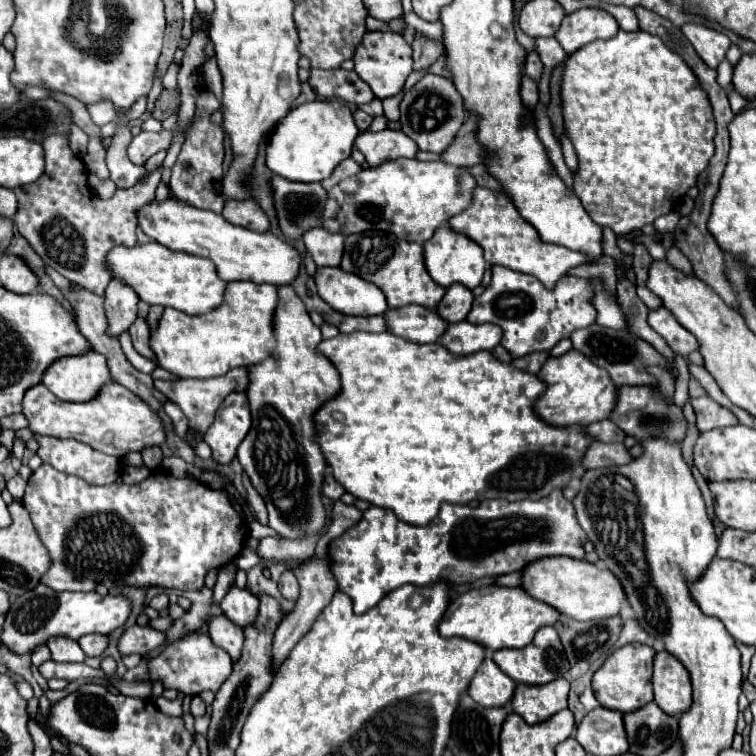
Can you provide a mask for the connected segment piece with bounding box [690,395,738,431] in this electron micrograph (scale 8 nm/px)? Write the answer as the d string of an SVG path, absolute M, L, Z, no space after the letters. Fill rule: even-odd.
M698 397L698 399L690 399L692 409L696 413L696 425L700 431L710 431L716 427L728 427L728 425L736 425L738 421L732 417L732 413L728 413L728 409L716 405L716 401L712 401L710 397Z

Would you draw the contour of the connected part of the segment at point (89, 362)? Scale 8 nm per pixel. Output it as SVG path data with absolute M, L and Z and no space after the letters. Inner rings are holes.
M96 351L60 357L42 375L42 383L62 401L90 401L104 381L112 379L106 357Z

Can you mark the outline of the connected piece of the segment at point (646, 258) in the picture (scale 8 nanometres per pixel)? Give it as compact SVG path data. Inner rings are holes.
M634 245L634 273L636 273L636 285L646 285L646 277L648 277L648 267L652 263L650 253L646 251L644 245Z

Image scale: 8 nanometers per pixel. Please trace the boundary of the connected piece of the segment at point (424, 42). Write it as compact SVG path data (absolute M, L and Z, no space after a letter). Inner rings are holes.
M418 37L412 43L412 49L414 49L414 71L428 69L444 53L444 47L428 37Z

